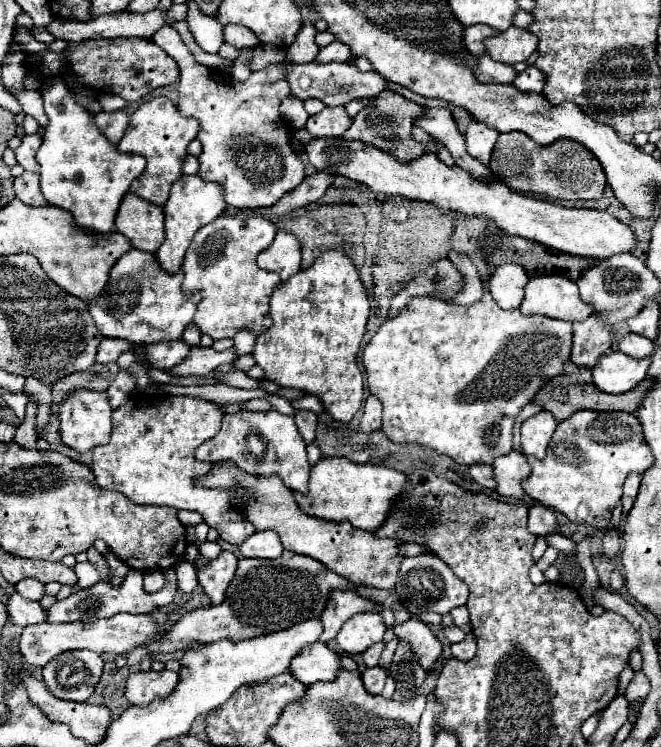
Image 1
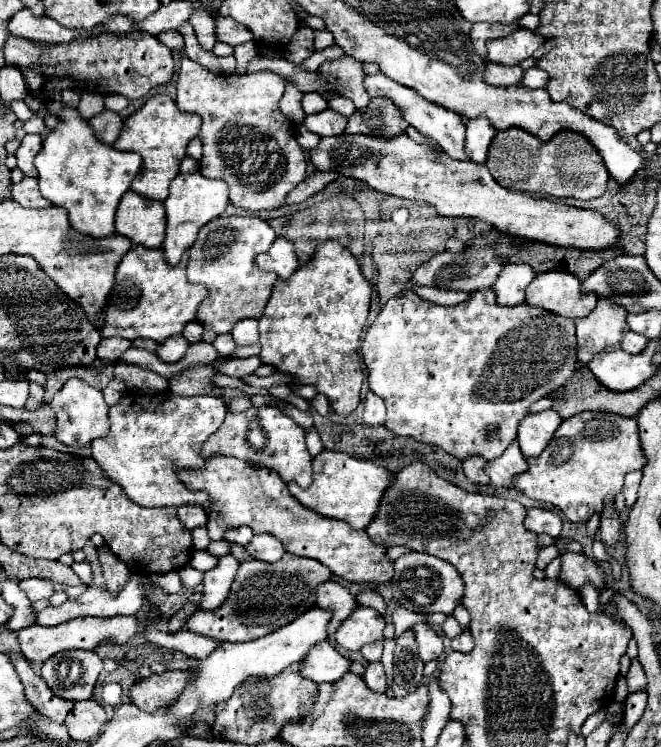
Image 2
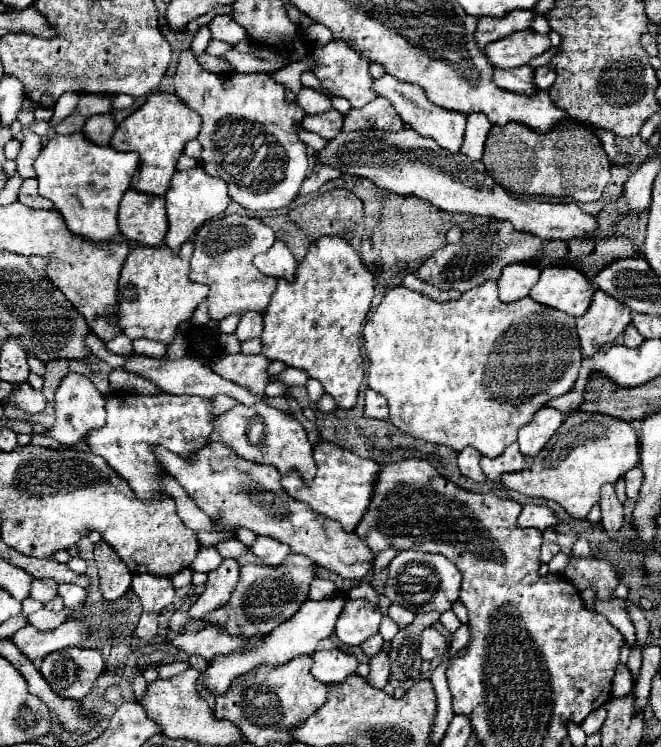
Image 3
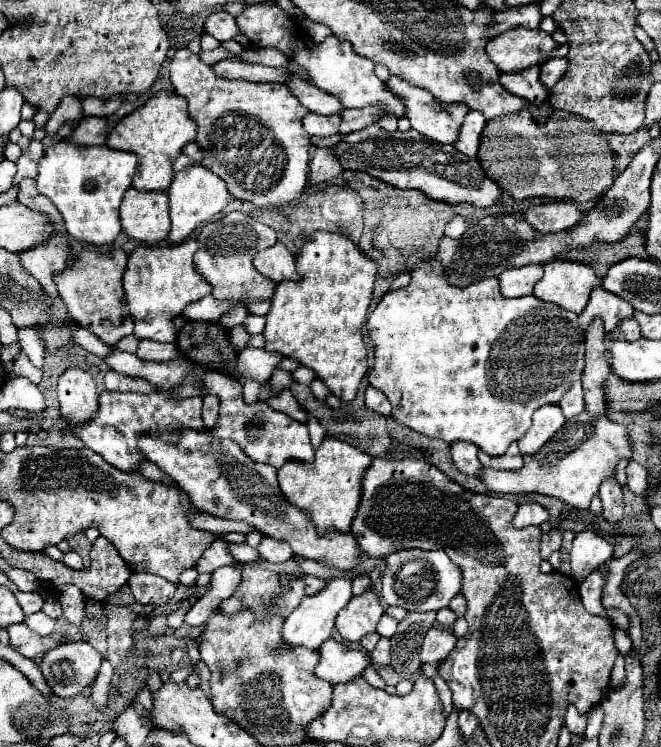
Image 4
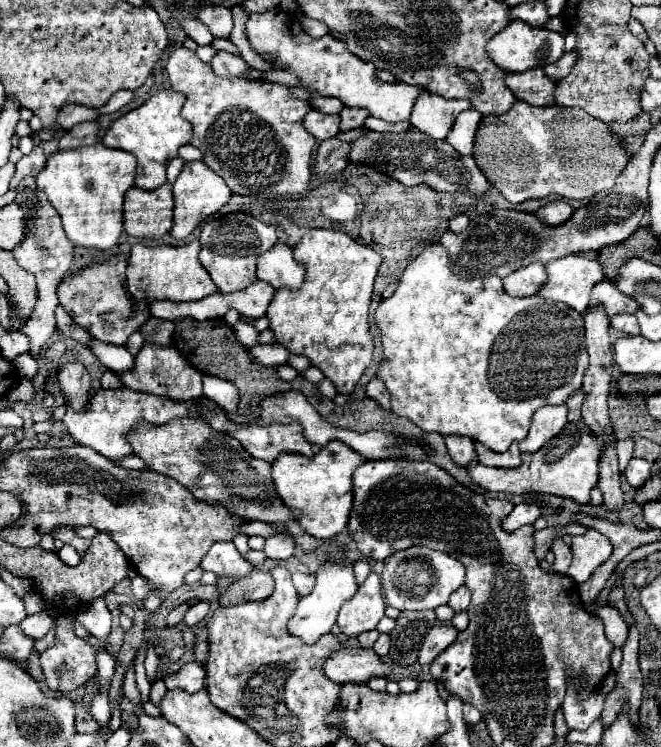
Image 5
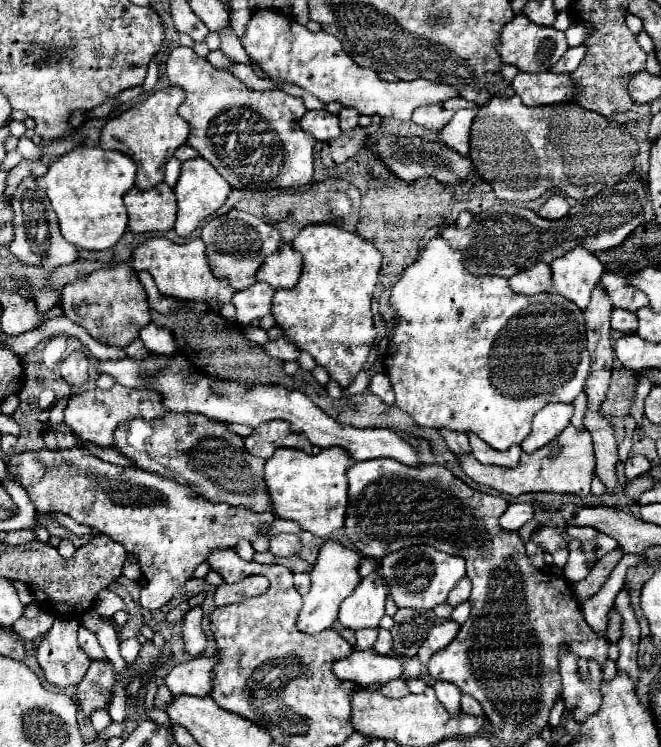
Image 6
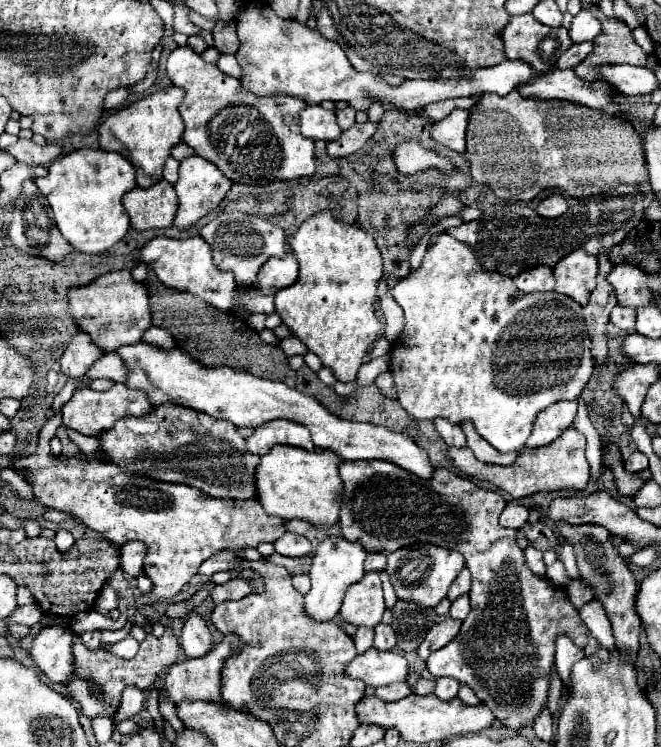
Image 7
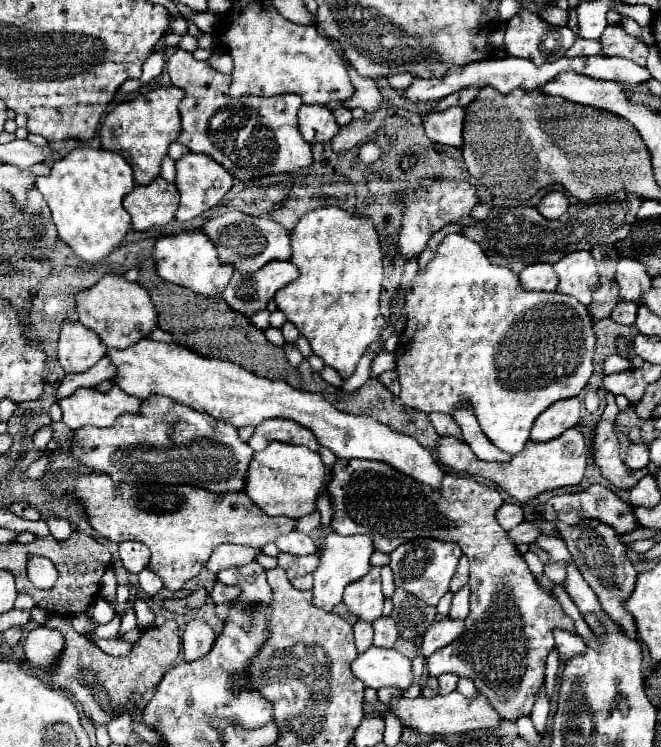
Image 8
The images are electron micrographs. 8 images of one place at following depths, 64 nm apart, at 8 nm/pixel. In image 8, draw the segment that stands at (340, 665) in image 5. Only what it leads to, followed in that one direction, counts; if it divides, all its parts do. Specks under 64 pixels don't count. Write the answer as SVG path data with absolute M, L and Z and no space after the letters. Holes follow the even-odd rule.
M370 646L352 662L352 674L374 690L382 686L406 690L412 682L410 660L394 648Z

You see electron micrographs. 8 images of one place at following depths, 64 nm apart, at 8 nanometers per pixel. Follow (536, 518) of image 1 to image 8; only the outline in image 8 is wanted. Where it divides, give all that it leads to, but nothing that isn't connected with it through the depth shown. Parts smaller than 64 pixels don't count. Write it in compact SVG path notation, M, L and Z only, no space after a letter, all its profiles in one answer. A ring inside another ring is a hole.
M504 504L498 514L496 514L496 520L502 528L510 530L514 526L518 526L520 522L524 522L524 510L518 506L518 504Z

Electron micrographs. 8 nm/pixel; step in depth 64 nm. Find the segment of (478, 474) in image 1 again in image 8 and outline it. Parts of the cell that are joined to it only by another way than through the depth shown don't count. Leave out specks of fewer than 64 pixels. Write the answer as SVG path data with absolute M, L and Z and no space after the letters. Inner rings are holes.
M432 412L430 414L430 422L432 422L432 426L436 428L436 432L440 436L456 436L456 438L462 440L462 432L460 432L460 428L458 428L458 424L454 422L452 416L440 414L440 412Z

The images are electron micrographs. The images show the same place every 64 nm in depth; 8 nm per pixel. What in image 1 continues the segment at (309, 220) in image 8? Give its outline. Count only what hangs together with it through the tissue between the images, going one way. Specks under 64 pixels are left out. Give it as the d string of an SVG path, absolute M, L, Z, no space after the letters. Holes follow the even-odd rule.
M330 250L320 254L308 270L300 270L282 282L270 298L272 328L258 336L252 356L264 370L264 378L282 388L296 388L320 398L324 410L336 422L350 422L362 404L364 378L358 368L358 352L366 332L370 302L346 254Z

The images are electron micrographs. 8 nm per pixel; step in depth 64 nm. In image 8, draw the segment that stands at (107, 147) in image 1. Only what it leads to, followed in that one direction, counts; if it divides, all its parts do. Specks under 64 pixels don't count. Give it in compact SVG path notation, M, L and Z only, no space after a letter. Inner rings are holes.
M90 146L74 148L68 156L52 164L50 176L40 176L36 180L36 188L52 210L62 242L86 262L106 258L126 236L130 214L122 206L122 198L130 194L134 186L132 166L120 154Z

